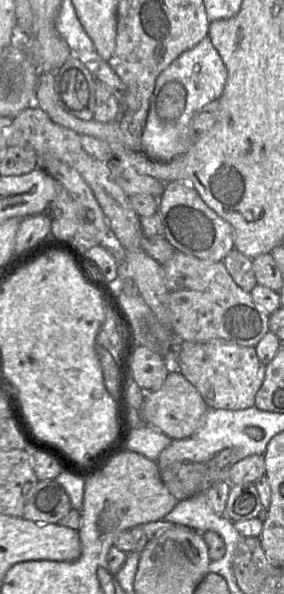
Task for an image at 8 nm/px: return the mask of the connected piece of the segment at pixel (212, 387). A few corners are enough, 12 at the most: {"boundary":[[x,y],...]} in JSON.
{"boundary":[[177,341],[173,369],[208,408],[254,406],[255,347]]}

